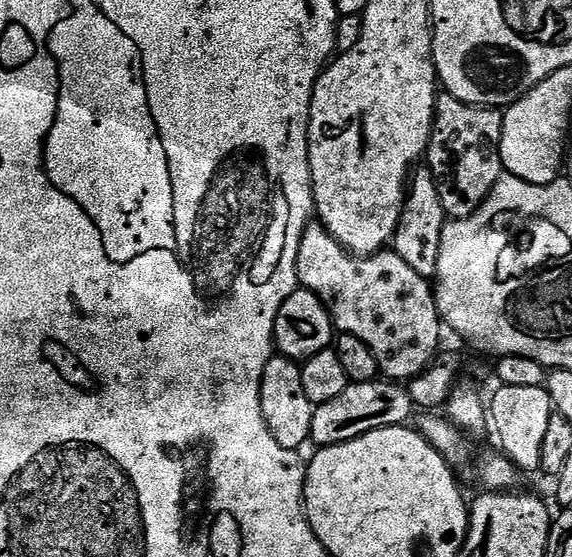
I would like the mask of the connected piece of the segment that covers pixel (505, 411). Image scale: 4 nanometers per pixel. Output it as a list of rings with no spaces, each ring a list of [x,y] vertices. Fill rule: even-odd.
[[[500,385],[492,401],[487,402],[490,429],[500,440],[499,452],[507,457],[517,470],[539,470],[542,457],[542,442],[546,436],[546,426],[554,412],[552,400],[544,385],[538,387],[510,387]]]

